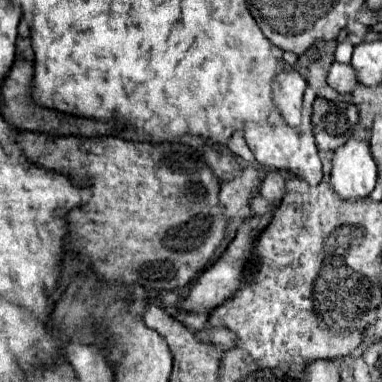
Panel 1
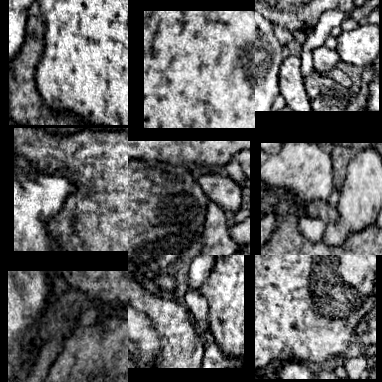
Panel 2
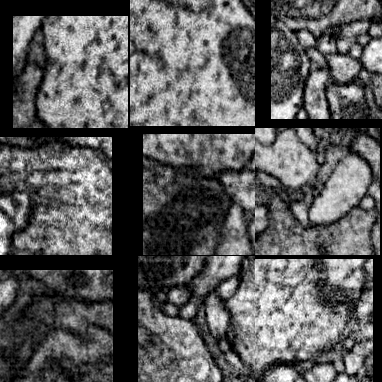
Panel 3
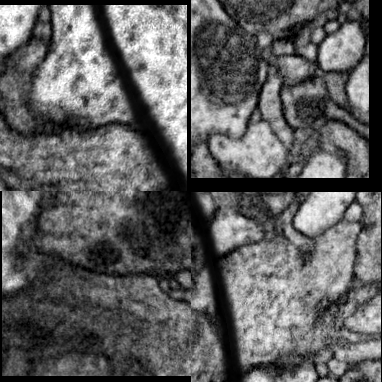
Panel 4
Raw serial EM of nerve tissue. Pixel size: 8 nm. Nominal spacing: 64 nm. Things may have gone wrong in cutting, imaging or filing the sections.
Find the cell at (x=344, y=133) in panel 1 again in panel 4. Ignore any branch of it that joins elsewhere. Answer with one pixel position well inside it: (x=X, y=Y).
(x=303, y=104)

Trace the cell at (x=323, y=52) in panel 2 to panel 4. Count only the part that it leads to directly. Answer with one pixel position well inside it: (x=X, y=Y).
(x=293, y=70)

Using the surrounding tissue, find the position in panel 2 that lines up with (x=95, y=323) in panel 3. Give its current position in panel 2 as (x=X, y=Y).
(x=125, y=325)

